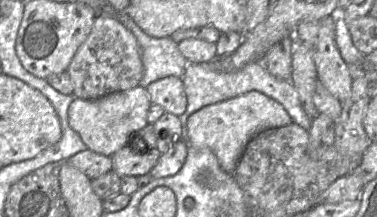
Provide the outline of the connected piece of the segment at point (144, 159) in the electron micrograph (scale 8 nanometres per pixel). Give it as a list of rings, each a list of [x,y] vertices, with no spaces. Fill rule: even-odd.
[[[129,145],[124,146],[112,156],[112,171],[120,178],[124,176],[145,175],[155,167],[160,157],[160,154],[154,150],[148,152],[146,148],[134,149],[129,148]]]

